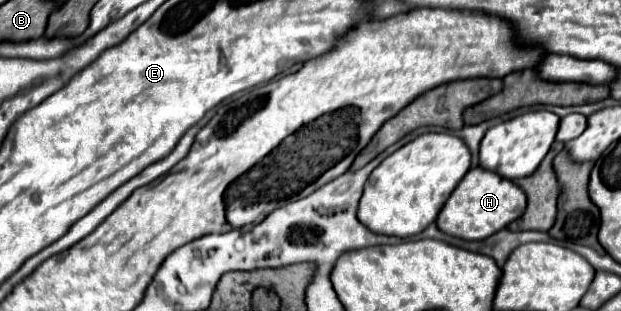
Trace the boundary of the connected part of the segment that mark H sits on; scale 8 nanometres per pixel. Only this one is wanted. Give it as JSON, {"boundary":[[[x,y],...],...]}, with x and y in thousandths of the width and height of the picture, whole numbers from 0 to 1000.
{"boundary":[[[775,537],[758,543],[733,601],[720,653],[713,659],[707,698],[704,698],[704,730],[729,762],[752,768],[752,775],[775,775],[807,736],[813,736],[823,711],[836,704],[845,678],[845,621],[823,588],[820,576],[807,576],[807,563],[794,550],[781,550]]]}

